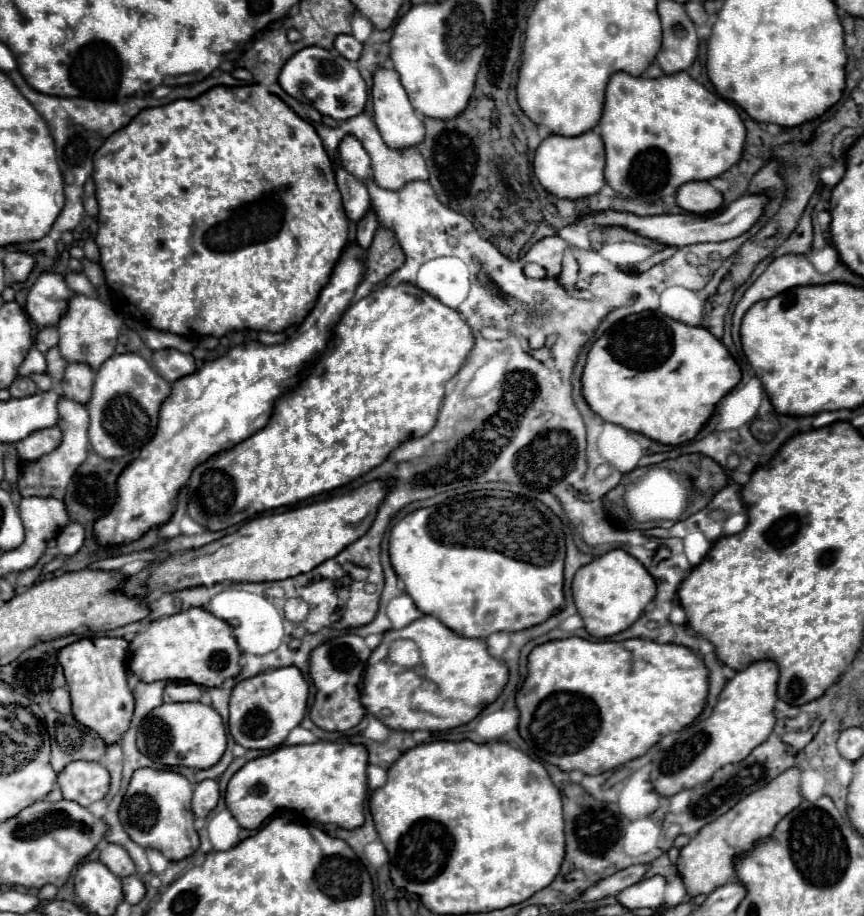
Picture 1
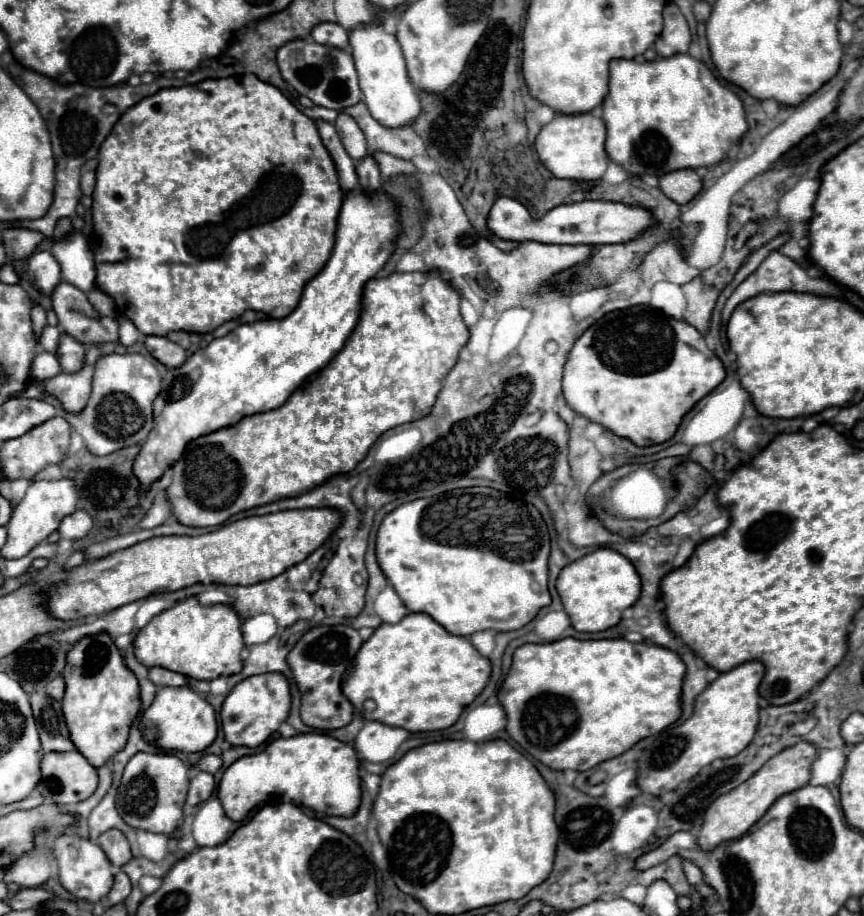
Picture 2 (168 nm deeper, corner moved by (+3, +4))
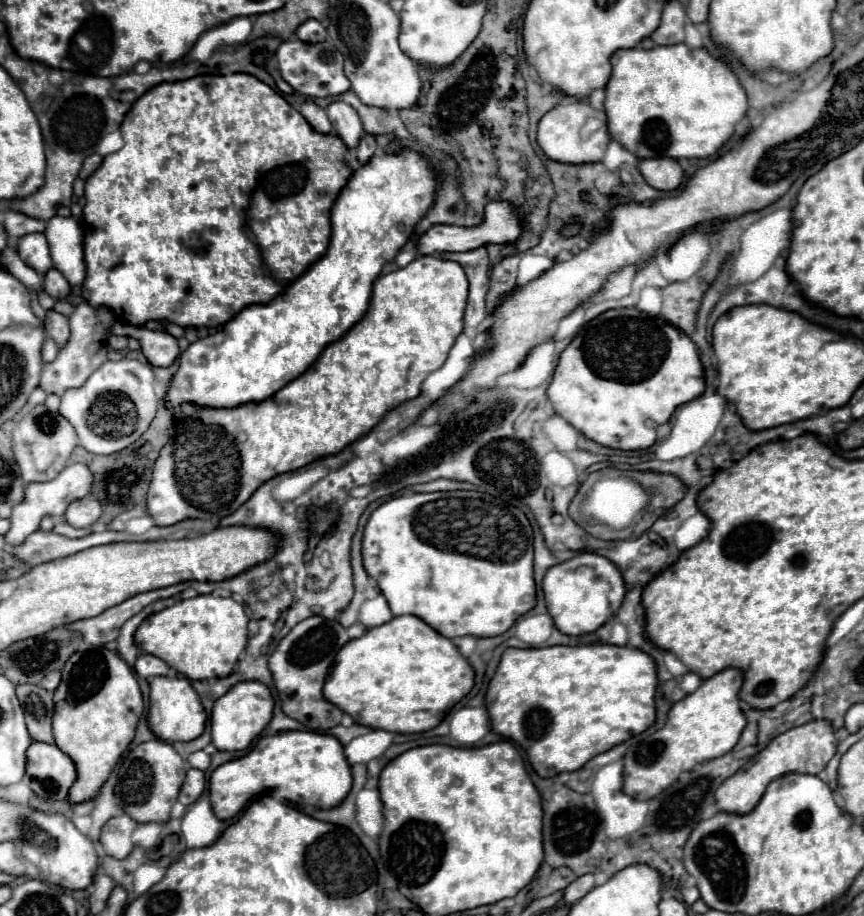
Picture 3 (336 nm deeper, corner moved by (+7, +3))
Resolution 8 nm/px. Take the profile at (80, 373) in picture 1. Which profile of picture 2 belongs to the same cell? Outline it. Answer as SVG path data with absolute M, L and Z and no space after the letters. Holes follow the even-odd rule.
M62 332L60 334L60 344L58 344L58 350L56 350L56 356L60 360L60 366L64 372L76 372L82 368L82 362L84 362L84 344L78 342L76 338L72 338L70 334Z

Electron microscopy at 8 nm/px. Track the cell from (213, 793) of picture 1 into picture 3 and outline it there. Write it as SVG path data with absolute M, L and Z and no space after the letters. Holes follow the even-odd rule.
M190 769L186 773L186 779L184 779L184 785L182 785L182 791L180 791L180 797L178 801L184 803L184 805L192 805L204 791L204 773L200 769Z

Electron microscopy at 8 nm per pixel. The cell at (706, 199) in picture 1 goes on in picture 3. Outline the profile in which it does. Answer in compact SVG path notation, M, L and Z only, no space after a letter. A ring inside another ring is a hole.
M644 159L640 161L640 173L658 191L674 191L684 181L684 171L674 159Z

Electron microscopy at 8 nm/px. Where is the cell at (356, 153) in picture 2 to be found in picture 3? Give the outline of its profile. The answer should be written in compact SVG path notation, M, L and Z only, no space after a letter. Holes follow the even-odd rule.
M344 101L330 103L326 113L328 113L328 119L330 119L332 127L334 127L334 133L344 141L346 147L356 149L362 135L364 135L358 113L350 105L346 105Z

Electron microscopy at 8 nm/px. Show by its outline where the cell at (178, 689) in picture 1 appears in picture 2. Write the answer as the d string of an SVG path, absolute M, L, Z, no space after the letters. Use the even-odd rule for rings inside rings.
M154 666L148 670L148 678L156 684L156 686L186 686L188 680L186 676L178 674L178 672L172 672L172 670L166 670L162 666Z

